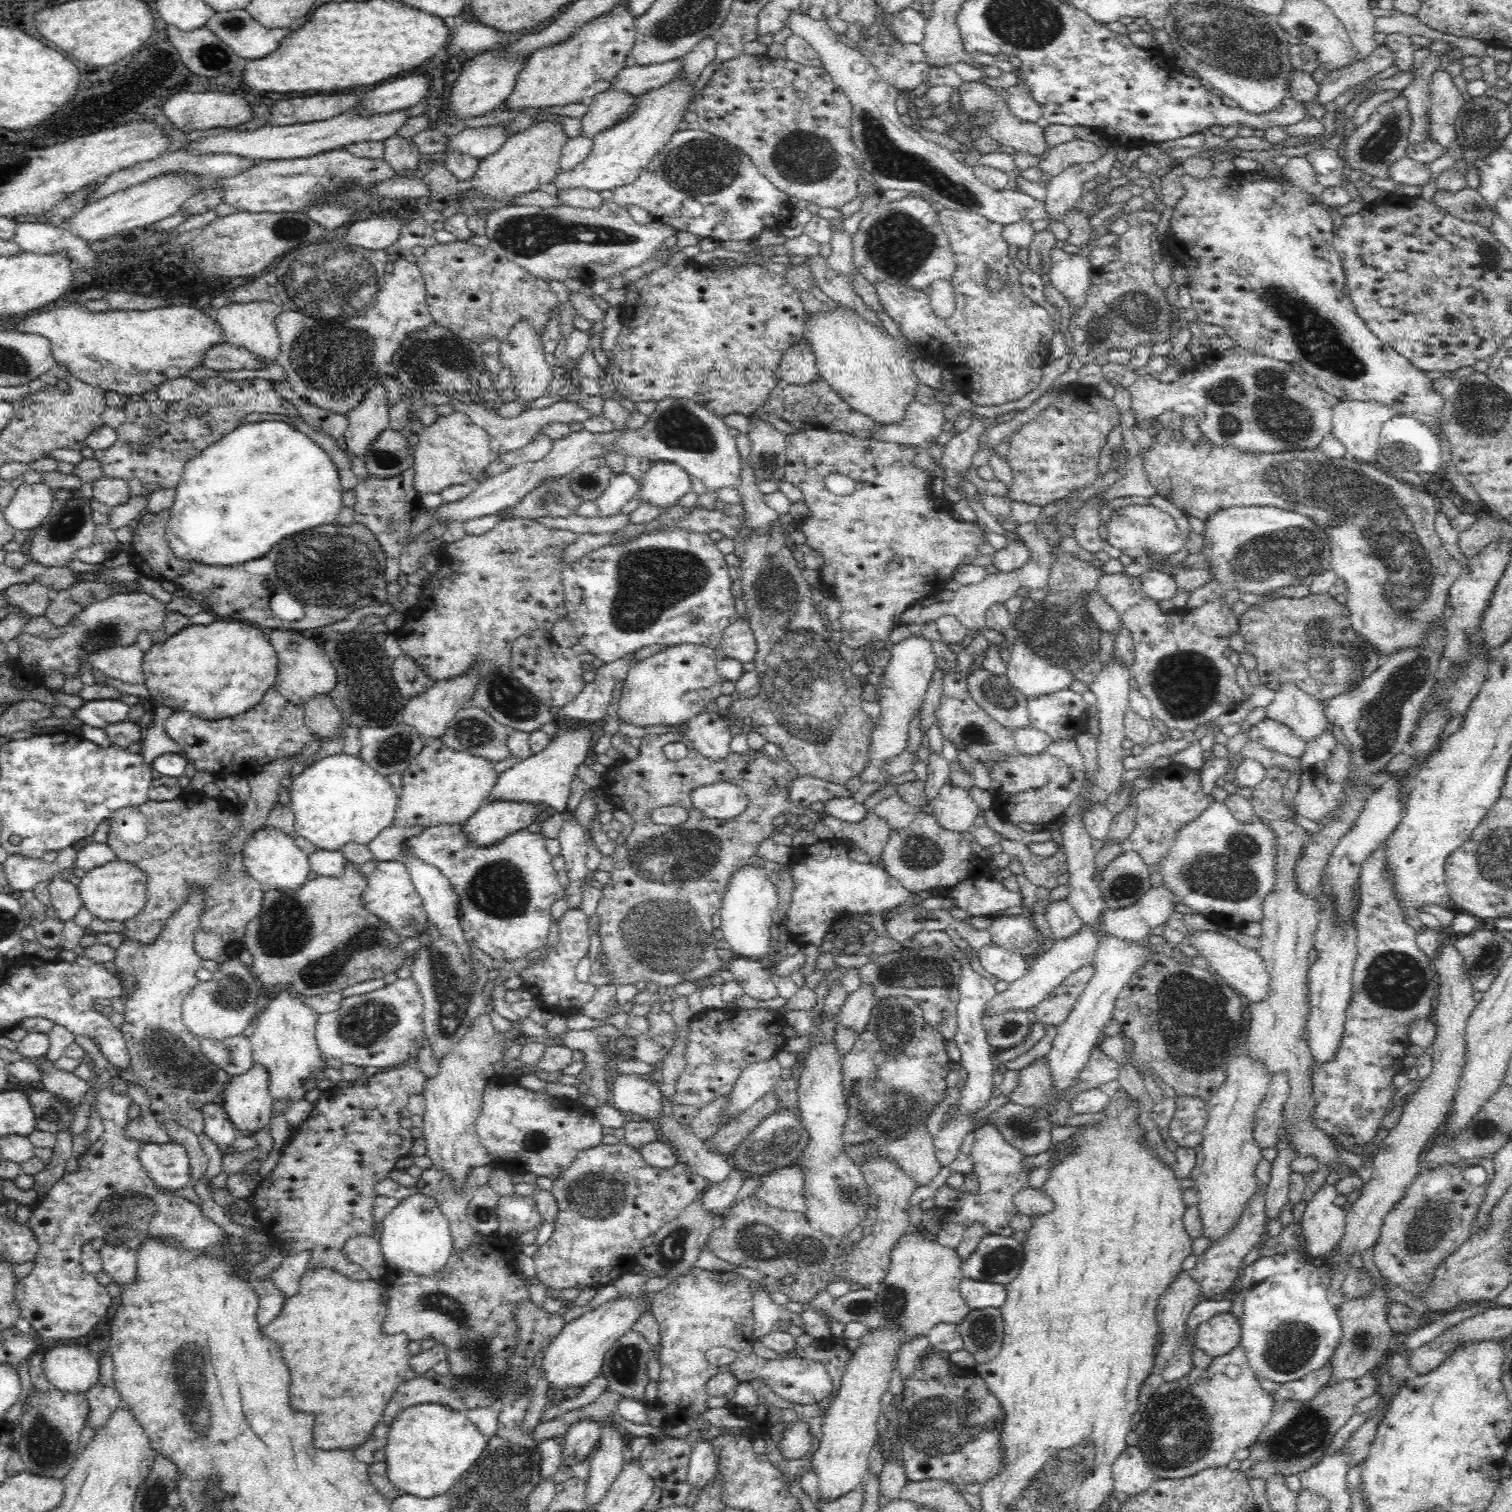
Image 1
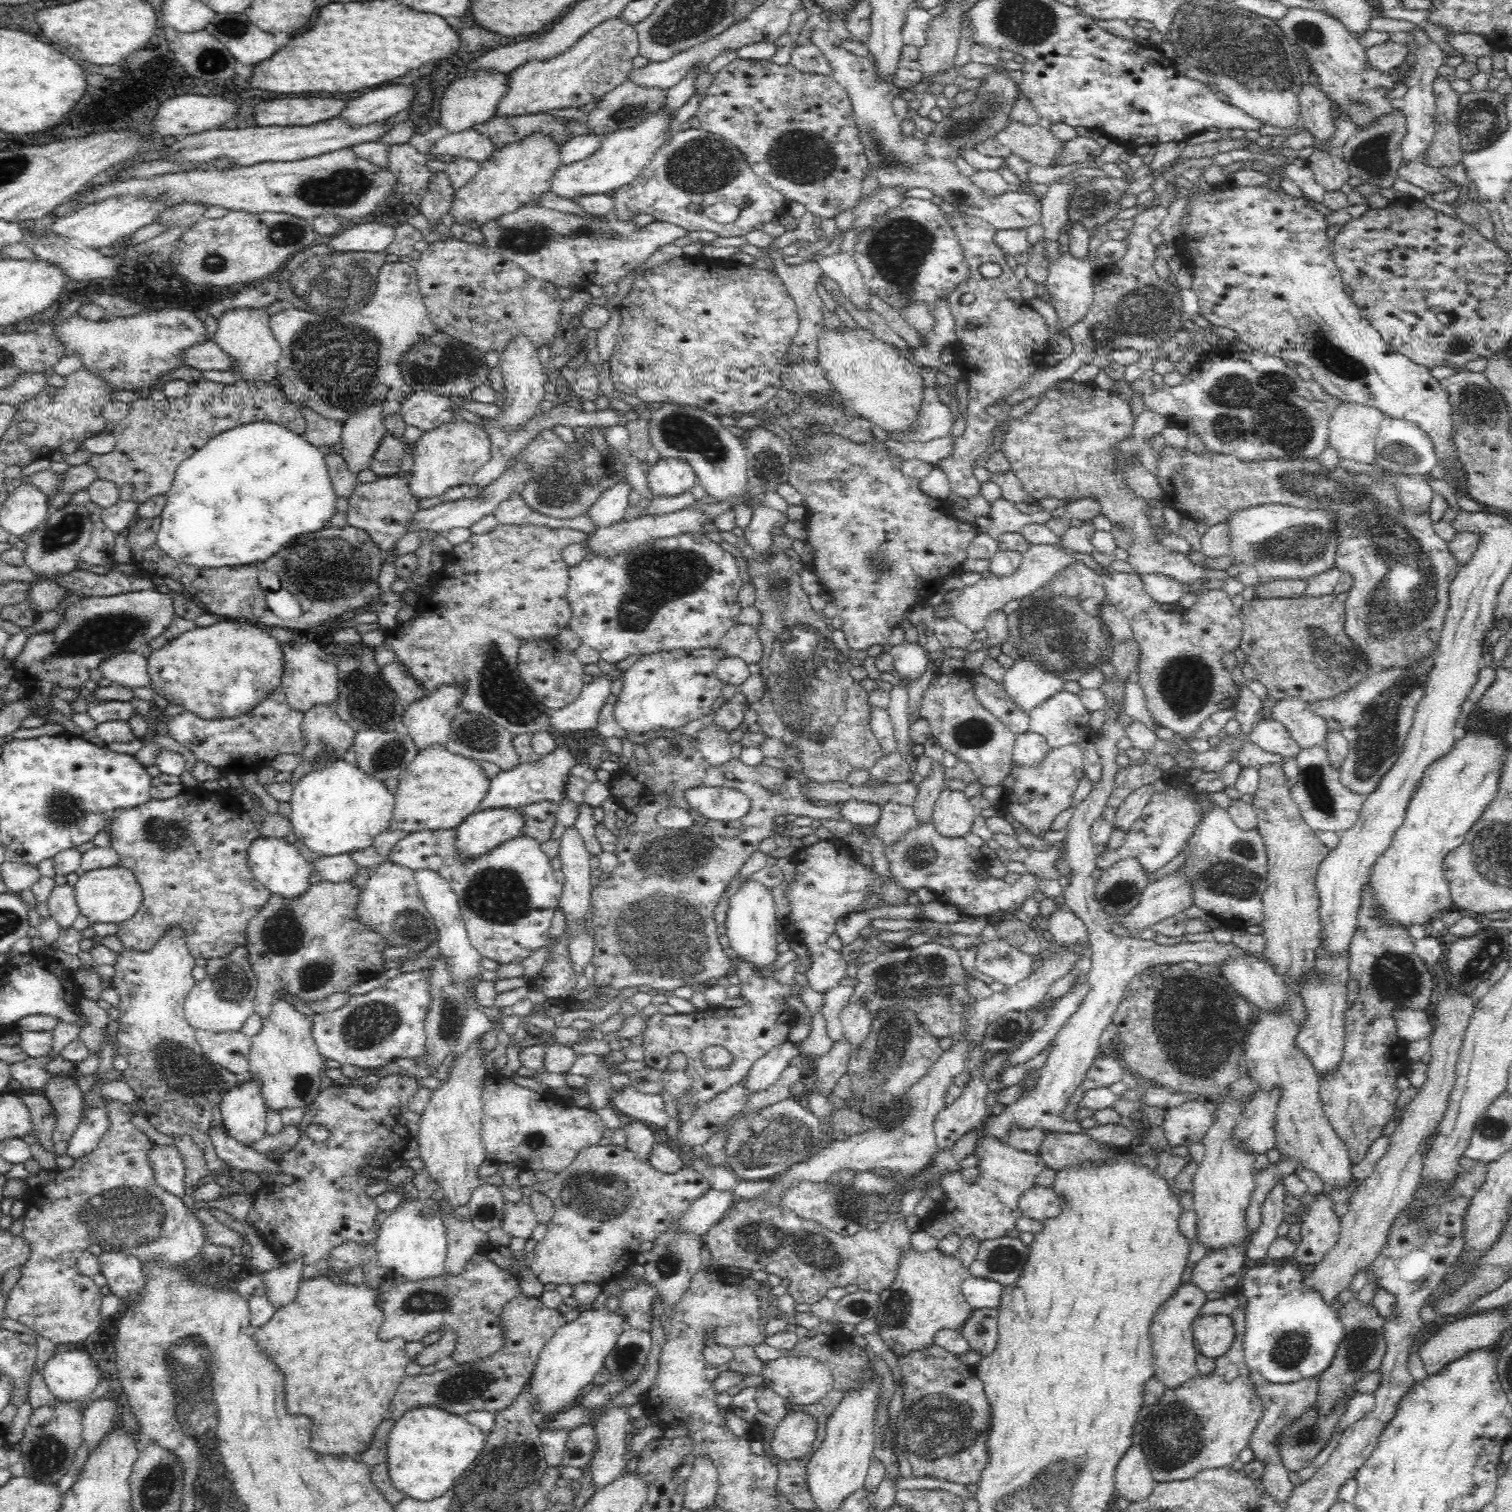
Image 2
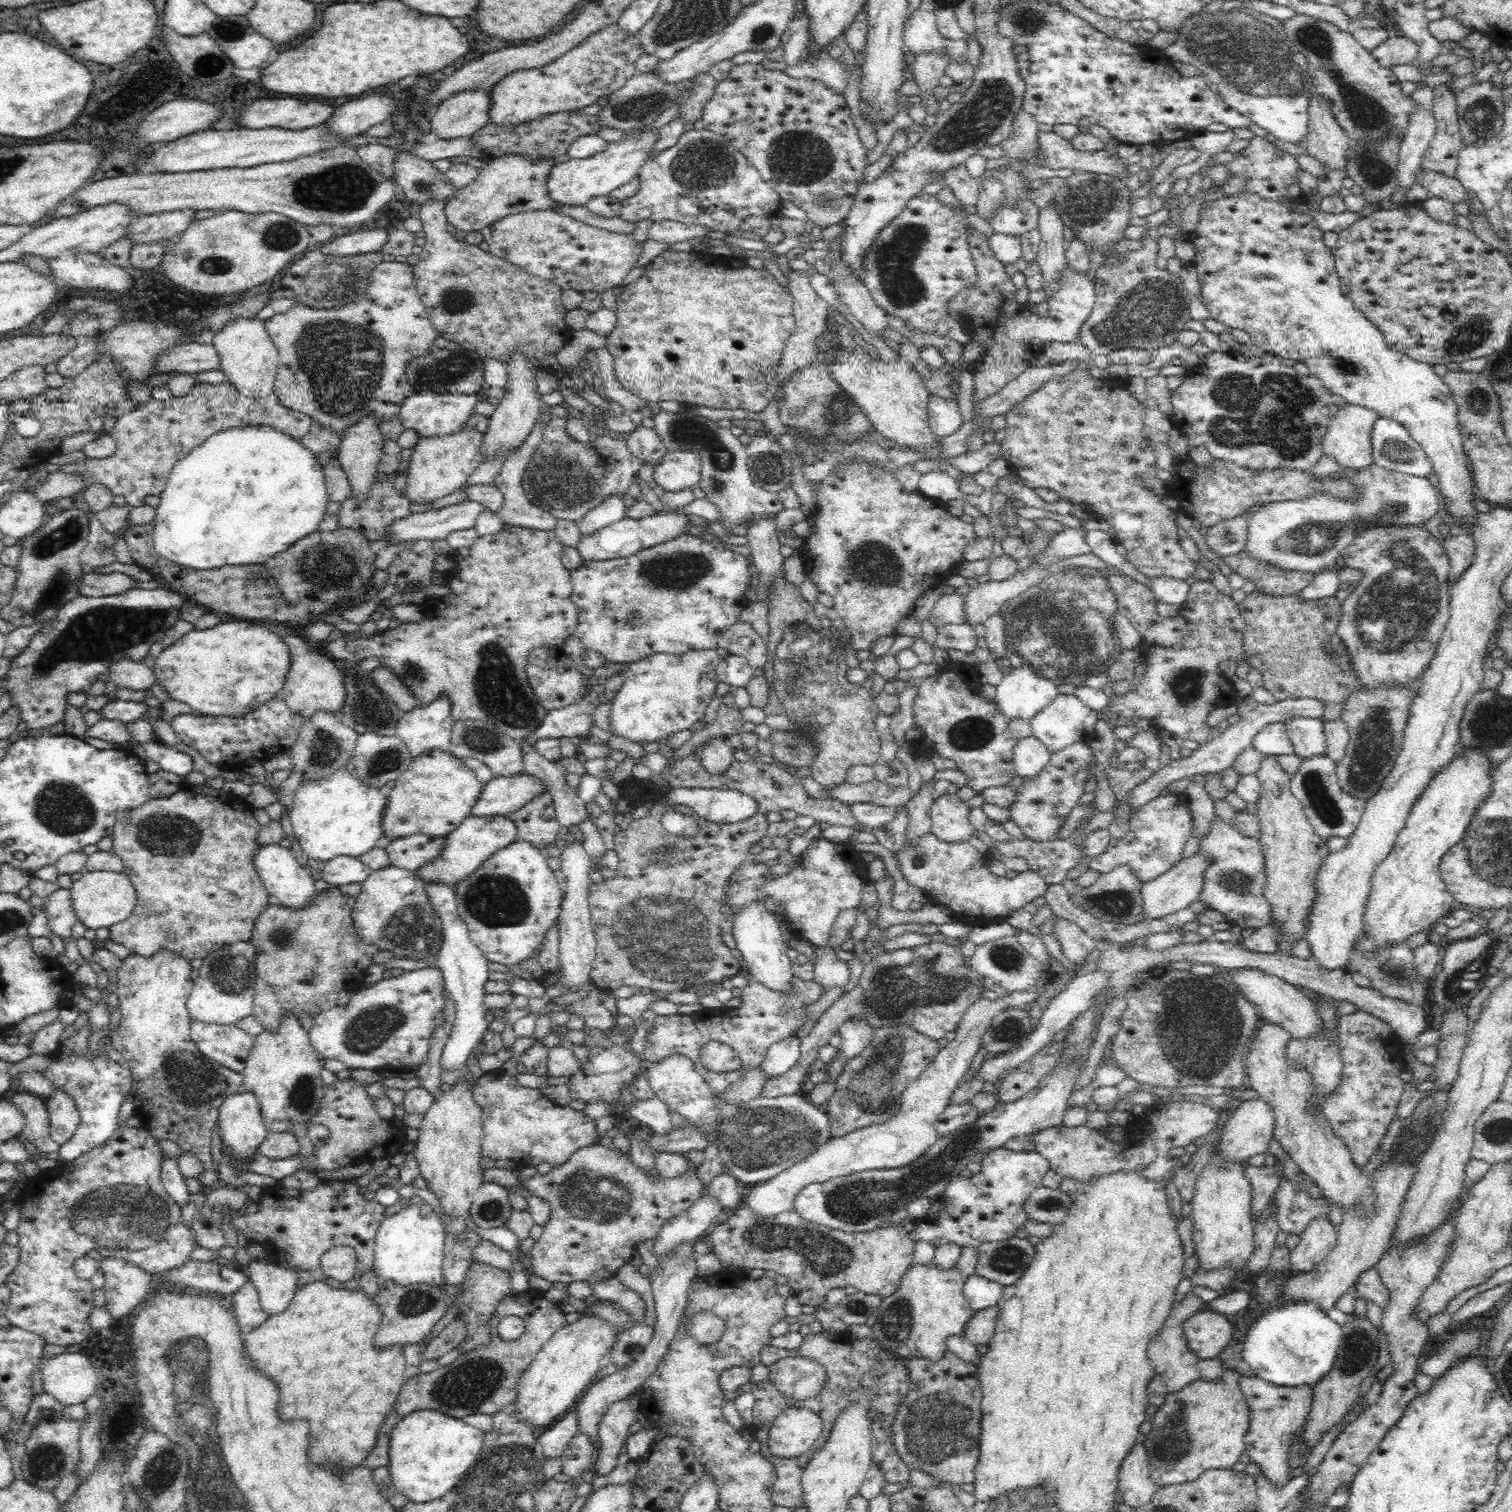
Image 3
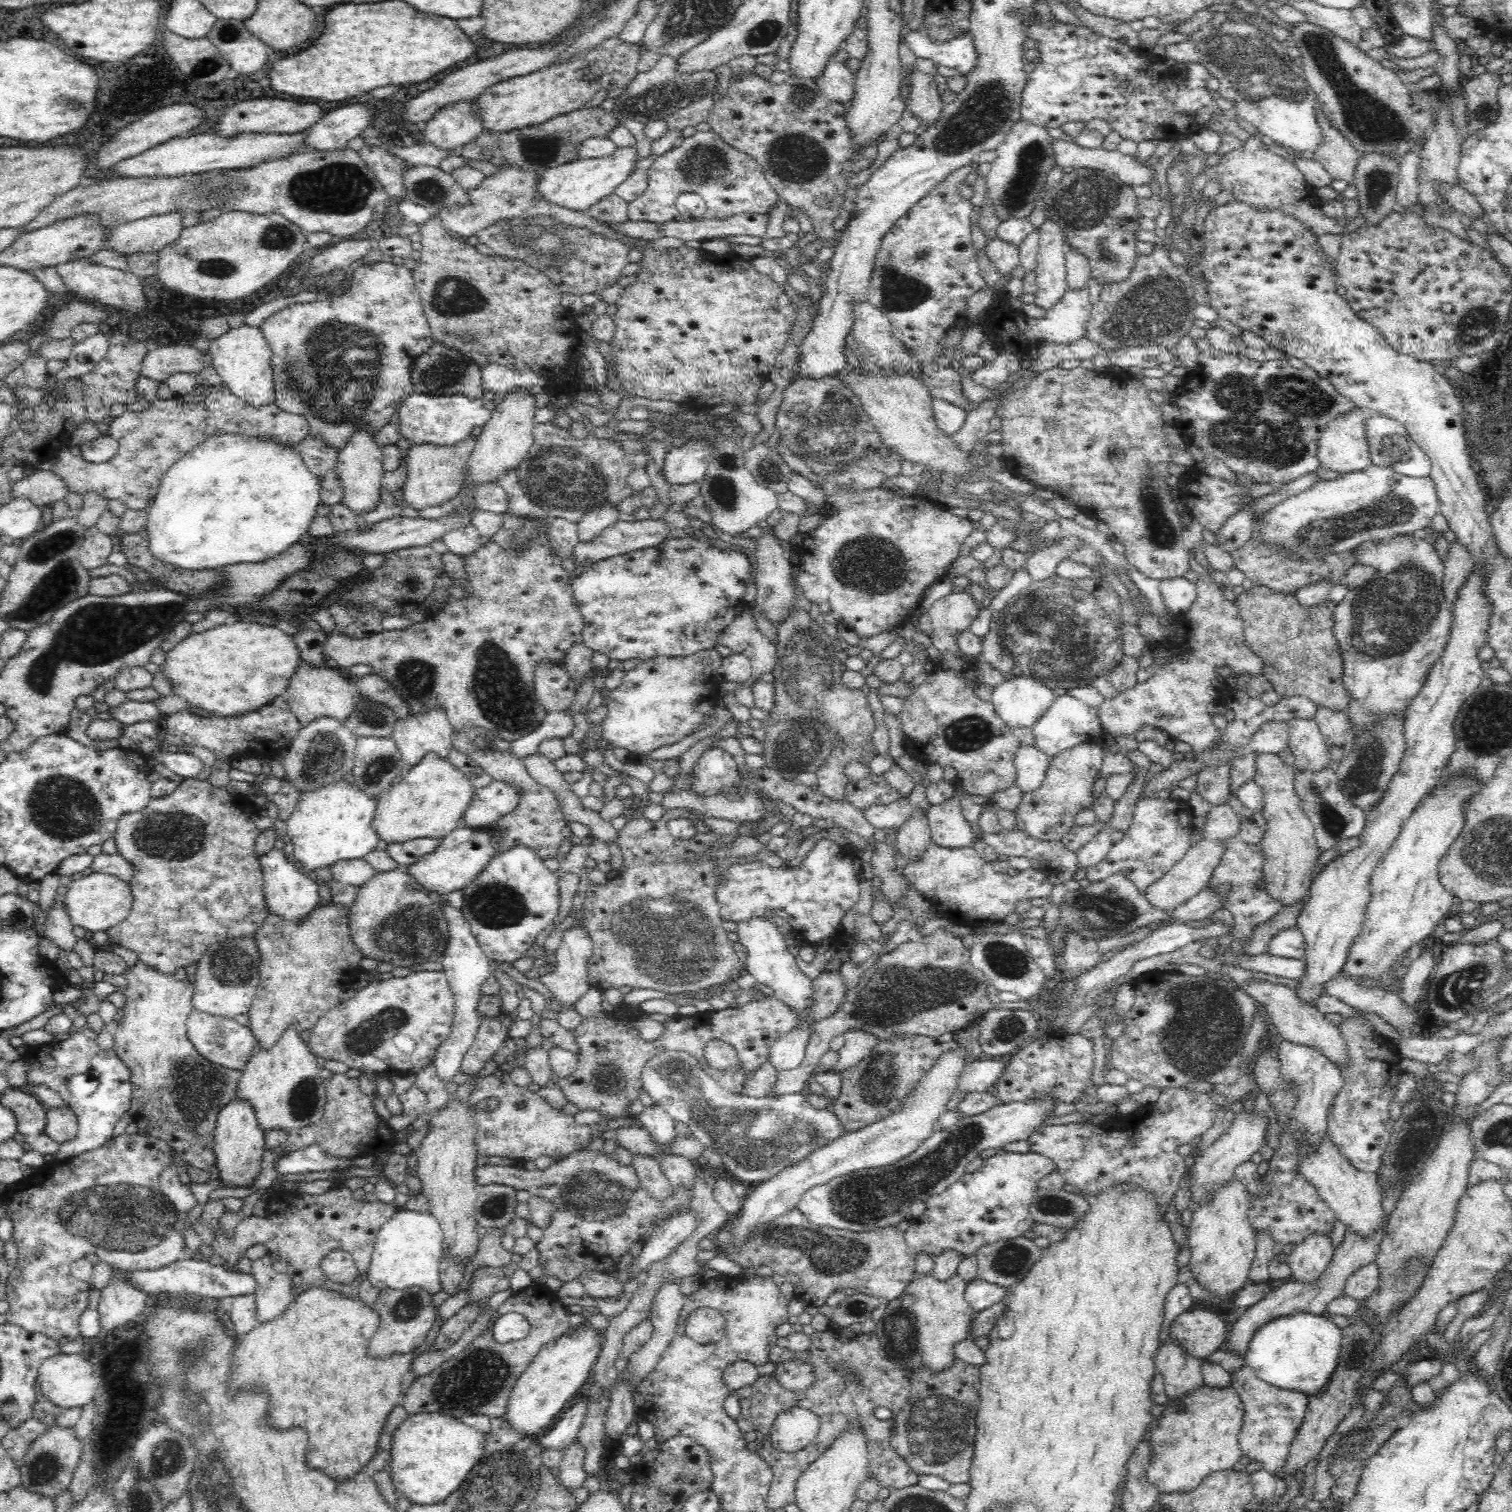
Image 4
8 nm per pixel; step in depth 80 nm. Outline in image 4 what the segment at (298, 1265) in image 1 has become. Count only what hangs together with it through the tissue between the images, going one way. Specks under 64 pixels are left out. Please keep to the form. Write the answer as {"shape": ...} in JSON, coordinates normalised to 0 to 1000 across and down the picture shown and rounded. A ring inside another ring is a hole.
{"shape":[[[177,829],[167,834],[166,844],[169,847],[168,852],[170,872],[172,876],[185,870],[195,858],[192,844],[183,842]]]}

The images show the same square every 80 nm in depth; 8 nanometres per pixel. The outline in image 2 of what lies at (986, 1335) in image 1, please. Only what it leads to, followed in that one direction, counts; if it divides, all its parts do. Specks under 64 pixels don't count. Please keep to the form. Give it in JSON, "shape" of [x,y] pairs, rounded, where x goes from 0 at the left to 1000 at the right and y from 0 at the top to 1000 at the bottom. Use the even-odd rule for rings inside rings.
{"shape":[[[659,865],[644,866],[635,877],[640,892],[647,894],[649,898],[653,897],[660,889],[660,870]]]}

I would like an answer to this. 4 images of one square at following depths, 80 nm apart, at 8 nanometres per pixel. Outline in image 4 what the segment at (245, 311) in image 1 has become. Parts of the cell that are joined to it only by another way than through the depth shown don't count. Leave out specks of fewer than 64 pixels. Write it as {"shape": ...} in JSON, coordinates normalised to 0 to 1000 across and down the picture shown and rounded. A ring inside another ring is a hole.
{"shape":[[[161,214],[159,217],[156,217],[148,220],[144,224],[139,225],[138,233],[141,237],[141,243],[144,245],[146,253],[158,263],[166,269],[171,269],[173,267],[179,267],[181,265],[181,258],[181,245],[179,240],[178,228],[176,227],[175,222],[172,216]]]}

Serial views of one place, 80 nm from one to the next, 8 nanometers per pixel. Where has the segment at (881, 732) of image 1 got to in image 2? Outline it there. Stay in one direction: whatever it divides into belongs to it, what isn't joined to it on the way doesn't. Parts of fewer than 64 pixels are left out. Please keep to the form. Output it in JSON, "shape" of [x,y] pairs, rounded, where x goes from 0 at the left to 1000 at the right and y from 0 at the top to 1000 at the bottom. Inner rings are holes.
{"shape":[[[598,423],[595,427],[591,427],[591,429],[589,430],[588,432],[591,435],[591,438],[591,442],[590,444],[592,446],[595,446],[597,448],[597,452],[595,452],[592,454],[597,454],[599,456],[600,453],[604,450],[606,450],[606,449],[608,449],[611,445],[613,444],[613,442],[614,441],[614,430],[612,430],[613,429],[610,429],[607,425],[602,425],[601,424]]]}

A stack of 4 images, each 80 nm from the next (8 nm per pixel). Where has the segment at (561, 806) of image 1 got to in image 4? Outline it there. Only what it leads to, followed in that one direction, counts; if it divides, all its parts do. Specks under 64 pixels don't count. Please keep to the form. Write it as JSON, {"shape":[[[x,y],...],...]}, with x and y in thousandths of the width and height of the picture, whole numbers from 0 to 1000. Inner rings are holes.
{"shape":[[[327,516],[315,523],[313,529],[306,537],[304,545],[312,548],[325,546],[343,534],[344,526],[344,521],[333,518],[333,516]]]}

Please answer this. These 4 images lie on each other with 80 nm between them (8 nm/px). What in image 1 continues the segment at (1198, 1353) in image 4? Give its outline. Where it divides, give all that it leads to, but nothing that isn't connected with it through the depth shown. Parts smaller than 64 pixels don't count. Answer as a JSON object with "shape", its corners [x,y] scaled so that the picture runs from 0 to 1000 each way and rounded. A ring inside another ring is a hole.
{"shape":[[[814,867],[801,870],[793,876],[790,882],[790,890],[802,898],[810,897],[821,889],[821,876]]]}

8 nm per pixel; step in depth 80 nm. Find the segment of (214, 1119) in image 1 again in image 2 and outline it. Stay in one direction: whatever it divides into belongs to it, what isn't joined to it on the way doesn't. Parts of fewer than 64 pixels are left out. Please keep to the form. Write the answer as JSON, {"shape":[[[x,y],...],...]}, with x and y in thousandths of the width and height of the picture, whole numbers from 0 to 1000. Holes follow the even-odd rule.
{"shape":[[[148,743],[140,745],[138,747],[138,753],[141,755],[142,763],[145,767],[150,769],[155,773],[169,775],[176,775],[177,776],[185,776],[185,770],[176,767],[175,763],[171,763],[163,758],[157,757],[153,753]]]}

